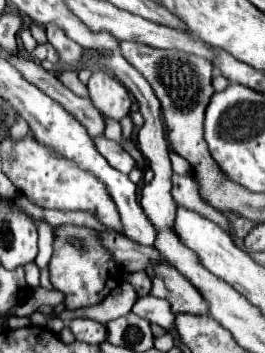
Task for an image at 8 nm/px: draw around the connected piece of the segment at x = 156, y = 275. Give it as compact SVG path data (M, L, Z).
M150 266L146 272L152 278L150 296L168 300L174 314L210 316L210 310L208 310L204 296L176 268L172 268L172 266L152 266L151 269Z

